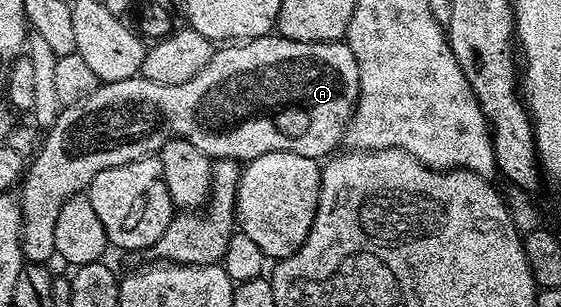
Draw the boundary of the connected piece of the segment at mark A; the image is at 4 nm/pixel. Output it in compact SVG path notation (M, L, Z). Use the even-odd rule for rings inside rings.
M270 33L250 39L248 41L237 41L232 45L225 45L222 49L214 50L211 61L191 81L183 81L183 85L159 85L155 81L144 77L134 77L115 81L114 83L101 83L87 101L79 101L70 107L62 107L57 119L52 127L44 132L39 146L28 164L27 170L19 184L19 202L21 204L21 254L28 262L44 263L50 262L49 258L55 255L55 221L59 218L59 209L71 197L82 194L88 188L89 182L103 169L111 169L115 165L127 165L136 159L153 157L160 152L163 144L169 139L186 139L195 145L203 154L208 155L210 160L236 159L238 161L248 161L255 157L263 157L263 153L299 153L299 157L311 157L318 161L332 156L338 150L337 146L342 146L345 138L345 131L349 127L349 118L353 116L354 109L357 108L357 98L361 90L359 89L359 65L355 61L355 53L351 53L348 42L334 41L331 43L308 43L307 41L291 41L284 39L282 35Z

